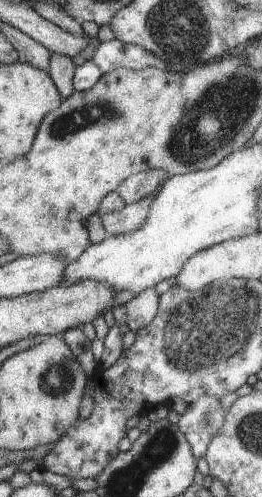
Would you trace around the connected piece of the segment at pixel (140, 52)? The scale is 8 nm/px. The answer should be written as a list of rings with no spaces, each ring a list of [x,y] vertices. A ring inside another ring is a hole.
[[[116,39],[98,43],[91,61],[99,66],[102,73],[114,69],[139,71],[146,67],[169,70],[166,61],[144,50],[144,47],[123,43]]]

